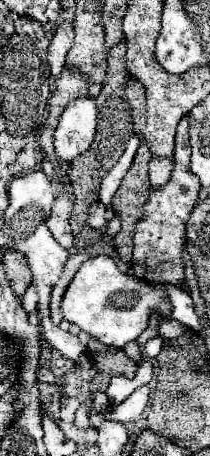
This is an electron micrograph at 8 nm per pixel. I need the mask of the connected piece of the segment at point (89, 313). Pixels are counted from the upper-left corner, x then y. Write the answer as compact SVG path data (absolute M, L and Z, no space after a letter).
M94 256L86 260L70 282L62 300L64 320L78 324L80 330L88 332L92 338L116 348L124 348L128 342L136 340L148 326L154 312L158 312L160 322L170 318L172 304L166 290L120 272L110 256Z

